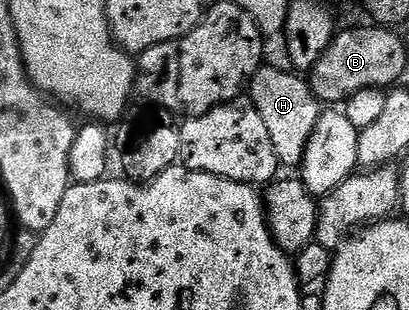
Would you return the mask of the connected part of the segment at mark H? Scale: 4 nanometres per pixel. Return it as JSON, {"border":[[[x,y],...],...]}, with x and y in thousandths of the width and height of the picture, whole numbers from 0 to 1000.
{"border":[[[643,210],[611,252],[606,284],[609,329],[636,365],[655,429],[665,439],[665,471],[675,481],[675,506],[692,542],[736,542],[738,510],[753,481],[753,455],[773,416],[773,390],[782,368],[782,335],[768,290],[746,252],[738,255],[716,226],[687,229],[680,216]]]}

